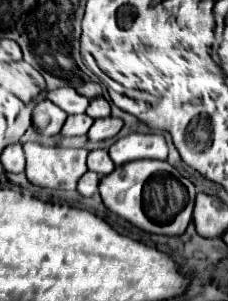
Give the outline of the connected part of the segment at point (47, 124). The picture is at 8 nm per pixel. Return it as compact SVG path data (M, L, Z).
M51 100L37 102L37 106L33 110L33 124L35 124L37 132L45 134L45 136L57 136L61 132L65 118L67 118L67 114L61 108L57 108Z

